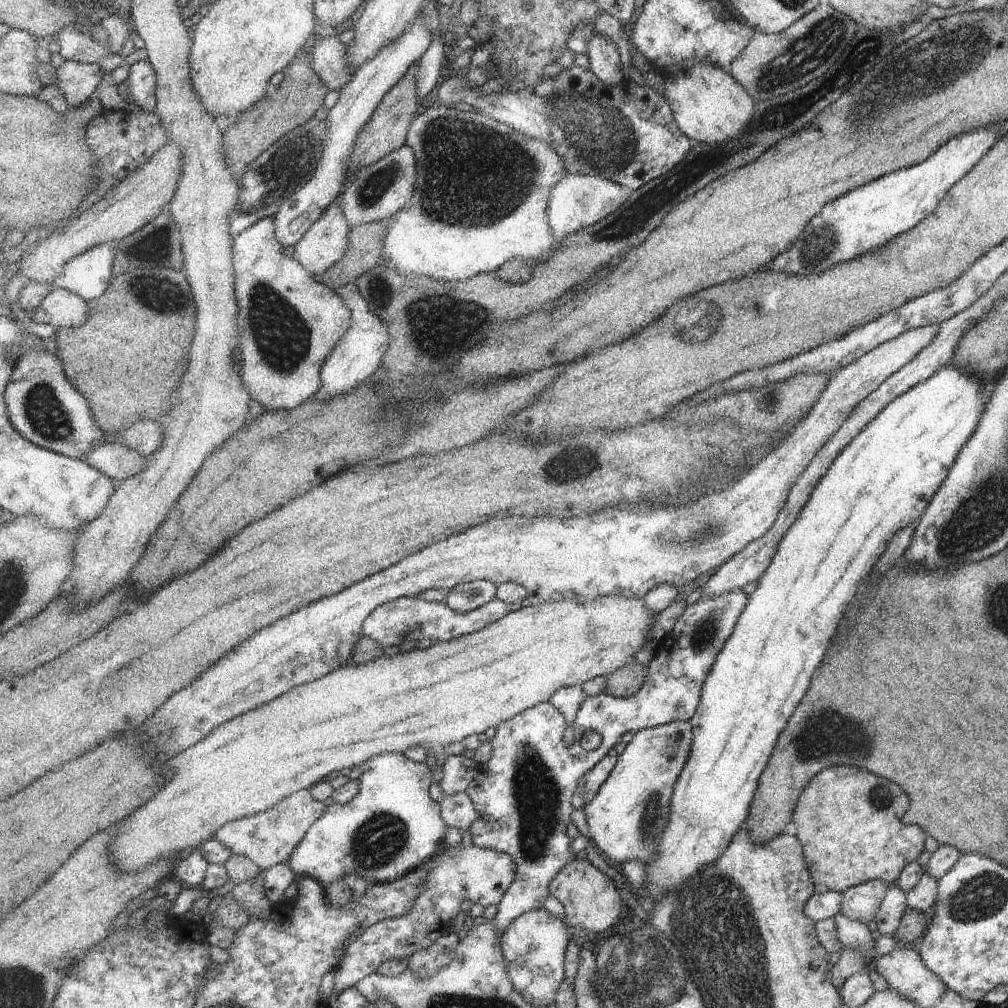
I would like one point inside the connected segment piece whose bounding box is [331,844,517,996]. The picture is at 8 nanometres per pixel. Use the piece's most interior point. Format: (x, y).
(483, 876)

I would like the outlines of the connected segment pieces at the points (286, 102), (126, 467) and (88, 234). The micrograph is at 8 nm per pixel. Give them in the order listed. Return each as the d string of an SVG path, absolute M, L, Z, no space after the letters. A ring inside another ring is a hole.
M317 18L316 22L317 26L315 26L315 32L313 32L313 38L310 42L307 42L309 43L307 47L303 48L295 56L295 60L291 62L291 65L282 70L283 79L278 86L267 89L264 98L261 98L259 102L255 102L252 106L253 108L237 116L239 124L235 124L235 132L231 130L231 146L235 146L235 154L233 154L233 148L231 148L231 158L235 158L233 164L241 162L241 160L247 160L247 165L250 165L251 161L257 160L261 154L269 150L278 140L281 140L292 130L307 124L317 114L317 110L325 104L325 96L327 96L329 88L313 70L310 64L311 50L309 48L314 44L315 36L338 36L341 32L333 31L327 24L325 30L325 24L321 24ZM249 152L252 152L251 158L245 158L245 154L249 156Z
M111 439L92 450L83 460L119 484L143 471L148 458Z
M173 141L158 150L155 154L140 167L137 167L131 174L128 174L116 187L108 191L105 196L83 211L77 218L71 219L63 230L57 230L45 239L44 244L31 250L29 254L29 266L27 258L23 258L21 274L25 278L26 288L37 284L53 283L59 278L66 267L66 264L75 257L86 253L88 250L107 243L113 243L121 238L130 238L133 232L153 222L161 212L176 196L179 181L182 177L182 166L184 165L183 149Z

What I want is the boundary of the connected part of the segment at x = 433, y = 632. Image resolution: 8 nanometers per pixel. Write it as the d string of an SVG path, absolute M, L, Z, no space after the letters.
M498 596L485 606L465 614L451 610L445 602L426 602L416 597L403 597L378 606L369 618L364 620L363 634L378 640L383 646L398 646L407 639L432 640L431 642L435 644L483 630L499 619L505 618L511 610L512 607Z

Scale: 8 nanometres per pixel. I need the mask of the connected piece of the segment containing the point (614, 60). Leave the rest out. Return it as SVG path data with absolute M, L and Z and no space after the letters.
M591 34L587 42L589 68L608 87L618 85L624 78L617 47L606 38L595 34Z

